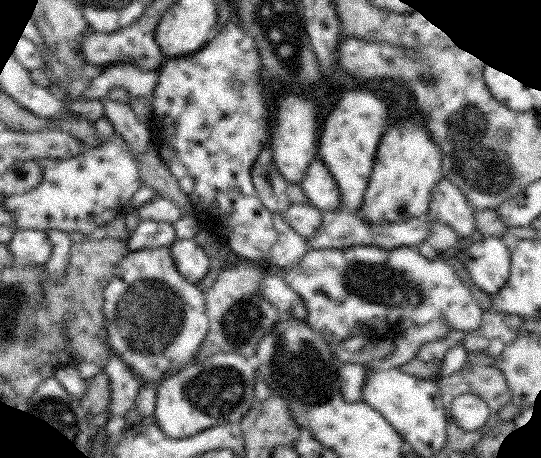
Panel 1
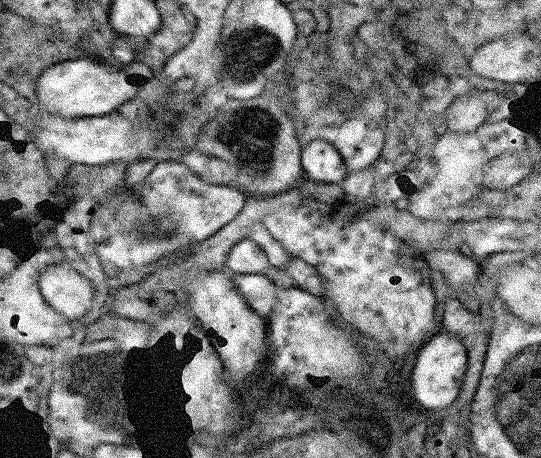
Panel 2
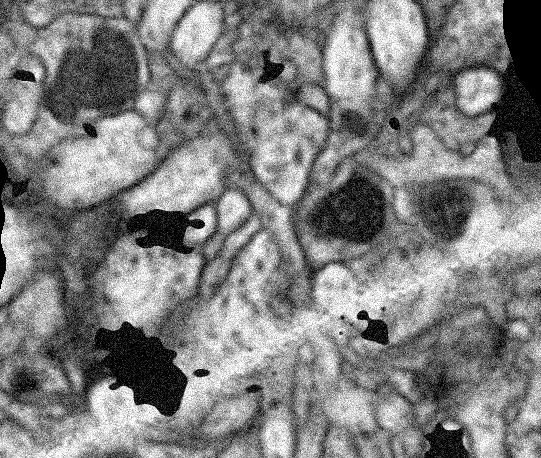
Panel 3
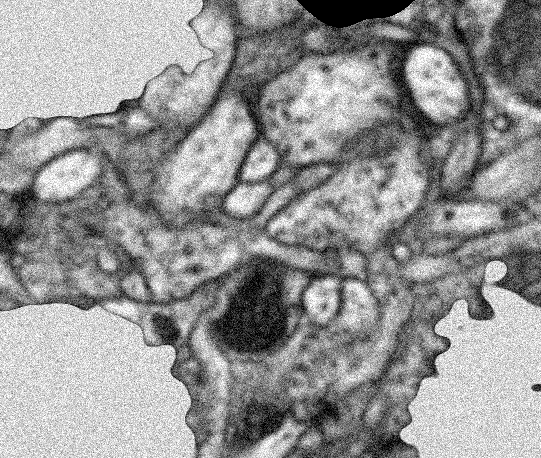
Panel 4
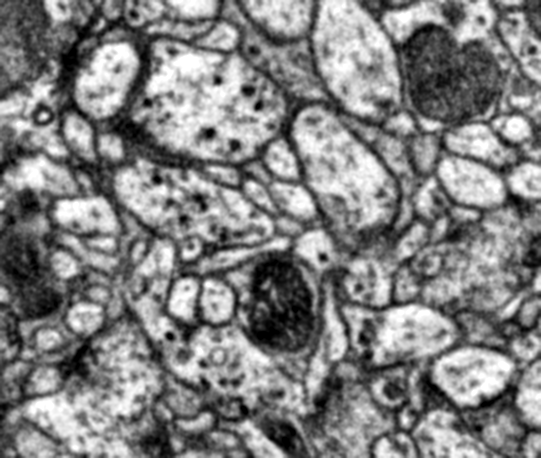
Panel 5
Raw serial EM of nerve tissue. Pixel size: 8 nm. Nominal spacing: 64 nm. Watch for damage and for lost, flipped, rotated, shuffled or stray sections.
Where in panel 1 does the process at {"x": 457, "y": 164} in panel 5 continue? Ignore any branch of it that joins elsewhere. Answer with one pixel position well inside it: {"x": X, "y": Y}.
{"x": 489, "y": 261}

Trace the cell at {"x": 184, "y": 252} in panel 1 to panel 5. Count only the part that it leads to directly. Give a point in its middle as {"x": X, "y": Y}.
{"x": 216, "y": 304}

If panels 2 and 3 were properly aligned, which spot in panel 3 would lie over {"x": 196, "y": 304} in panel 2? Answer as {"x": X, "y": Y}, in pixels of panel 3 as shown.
{"x": 186, "y": 161}

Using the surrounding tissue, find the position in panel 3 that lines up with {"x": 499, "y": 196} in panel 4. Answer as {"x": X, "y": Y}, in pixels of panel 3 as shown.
{"x": 259, "y": 456}

